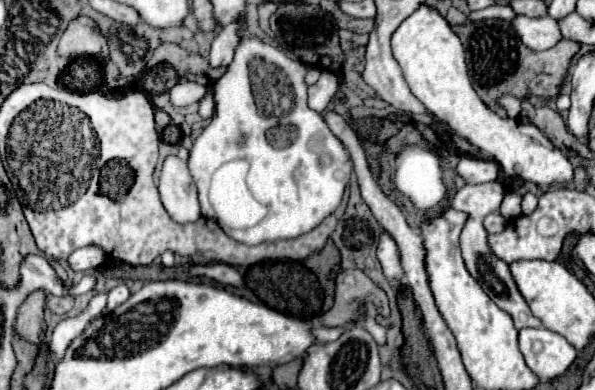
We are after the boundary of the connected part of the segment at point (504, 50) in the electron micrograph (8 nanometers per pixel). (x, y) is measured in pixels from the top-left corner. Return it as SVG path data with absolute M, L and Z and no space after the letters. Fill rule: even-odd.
M496 18L480 20L480 22L466 20L466 24L454 26L452 30L458 34L458 38L466 48L466 64L474 90L490 106L490 110L494 110L502 118L506 116L506 110L498 106L498 98L506 94L516 98L528 98L528 96L556 98L562 78L568 72L570 58L578 52L578 42L566 38L562 38L556 46L544 52L536 52L524 46L524 42L520 40L520 36L516 34L510 22Z

